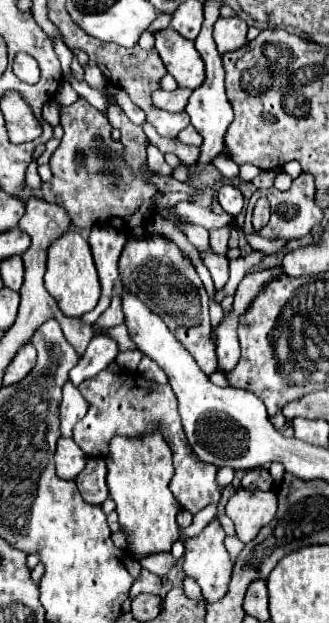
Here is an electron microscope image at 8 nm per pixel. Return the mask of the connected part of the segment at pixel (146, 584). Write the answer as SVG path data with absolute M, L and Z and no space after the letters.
M142 568L138 580L136 580L134 586L132 586L130 598L138 596L140 592L150 592L150 594L158 594L158 596L160 596L160 588L162 588L162 576L152 574L152 572L148 572L148 570Z

